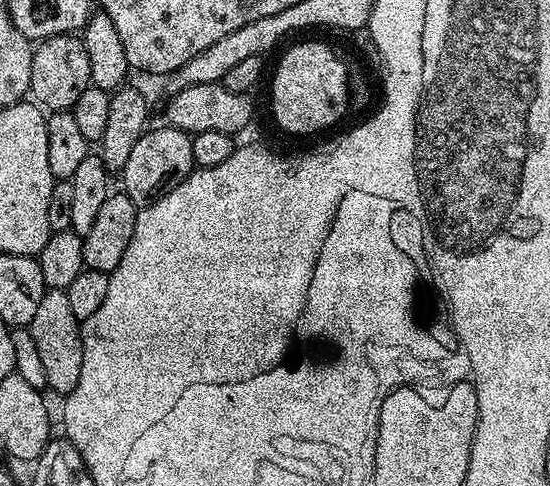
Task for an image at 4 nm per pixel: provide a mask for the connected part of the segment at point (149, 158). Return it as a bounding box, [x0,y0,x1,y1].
[120,125,195,208]

